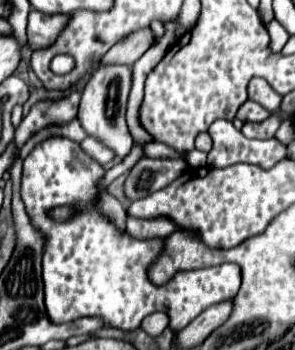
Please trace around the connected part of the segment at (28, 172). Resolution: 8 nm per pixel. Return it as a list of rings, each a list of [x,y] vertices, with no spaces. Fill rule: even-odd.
[[[51,137],[39,143],[23,163],[21,199],[33,227],[37,227],[45,237],[45,305],[53,323],[67,323],[91,315],[99,317],[103,327],[135,331],[147,315],[163,311],[169,315],[169,329],[179,331],[207,307],[217,305],[219,301],[229,301],[237,295],[241,269],[234,263],[197,271],[179,271],[163,287],[149,283],[147,265],[157,259],[161,239],[137,241],[127,233],[119,235],[117,229],[95,211],[95,195],[99,193],[95,183],[103,173],[103,167],[87,155],[77,141],[67,137]],[[57,205],[75,205],[77,213],[65,223],[51,221],[47,211]]]

